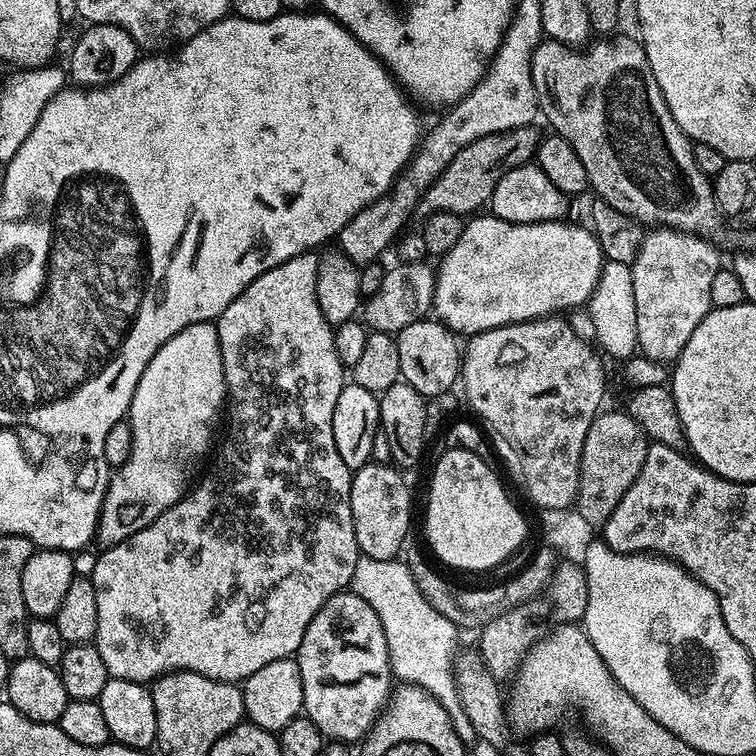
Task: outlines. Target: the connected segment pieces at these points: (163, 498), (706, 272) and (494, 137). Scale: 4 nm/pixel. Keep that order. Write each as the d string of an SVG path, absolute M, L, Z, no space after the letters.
M215 323L186 326L170 337L154 354L154 358L150 358L146 370L142 370L142 378L138 378L138 386L134 390L134 398L126 417L132 428L132 449L123 466L113 471L108 478L108 489L96 527L95 543L100 544L101 549L112 548L130 534L150 526L154 518L170 510L170 506L174 506L186 495L190 488L188 479L199 466L200 459L207 454L212 444L212 435L216 432L216 423L219 420L221 423L227 395L222 350L218 346Z
M653 227L645 231L638 254L630 265L634 282L636 347L651 360L675 362L680 351L698 330L698 322L713 309L710 282L722 267L711 239L695 232Z
M536 126L515 128L498 134L490 134L486 138L478 138L470 142L454 160L442 170L436 181L424 191L422 198L416 203L415 215L423 218L435 212L459 212L461 214L476 214L480 208L489 203L494 186L498 186L498 178L518 166L529 163L536 155L536 148L540 145L542 132Z

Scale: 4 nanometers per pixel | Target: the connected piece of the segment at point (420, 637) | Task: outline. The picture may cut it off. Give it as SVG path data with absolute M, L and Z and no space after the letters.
M361 555L358 566L354 566L350 588L372 607L374 614L378 614L378 622L382 622L393 677L425 688L444 707L462 743L465 746L477 743L476 731L470 726L470 718L466 718L466 710L462 710L456 689L457 624L450 622L450 618L442 618L442 614L422 598L422 590L418 590L418 582L414 582L403 559L379 560Z

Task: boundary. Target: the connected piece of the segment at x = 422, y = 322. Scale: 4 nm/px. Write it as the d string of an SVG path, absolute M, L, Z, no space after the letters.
M421 318L410 322L400 332L395 333L398 342L398 358L402 361L400 375L418 394L426 398L452 392L462 376L462 348L451 328L444 327L435 318Z

